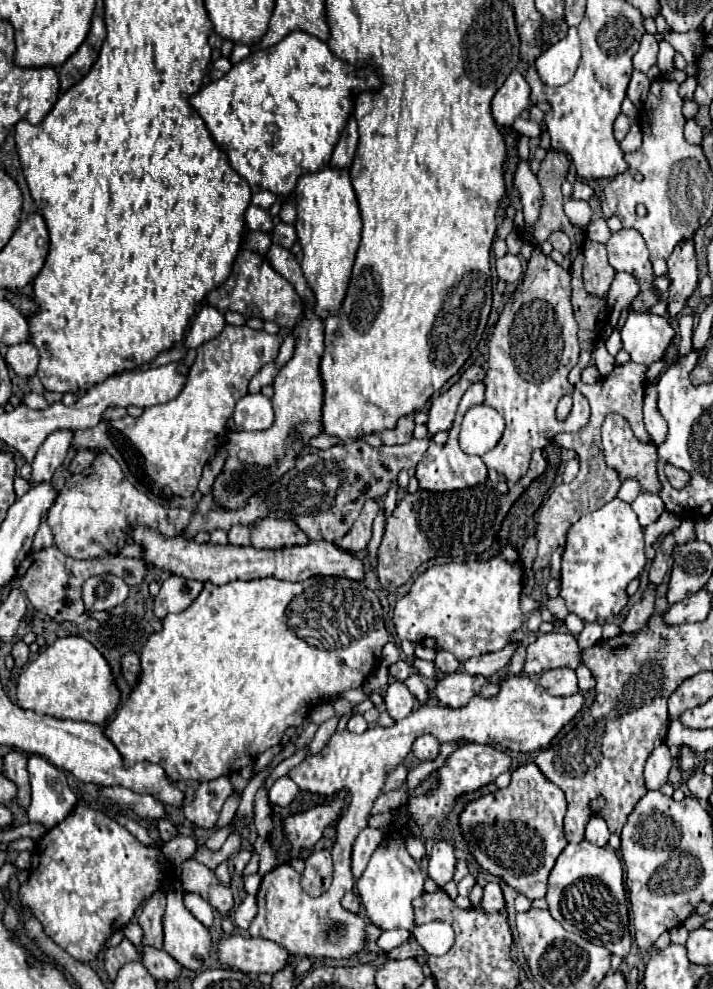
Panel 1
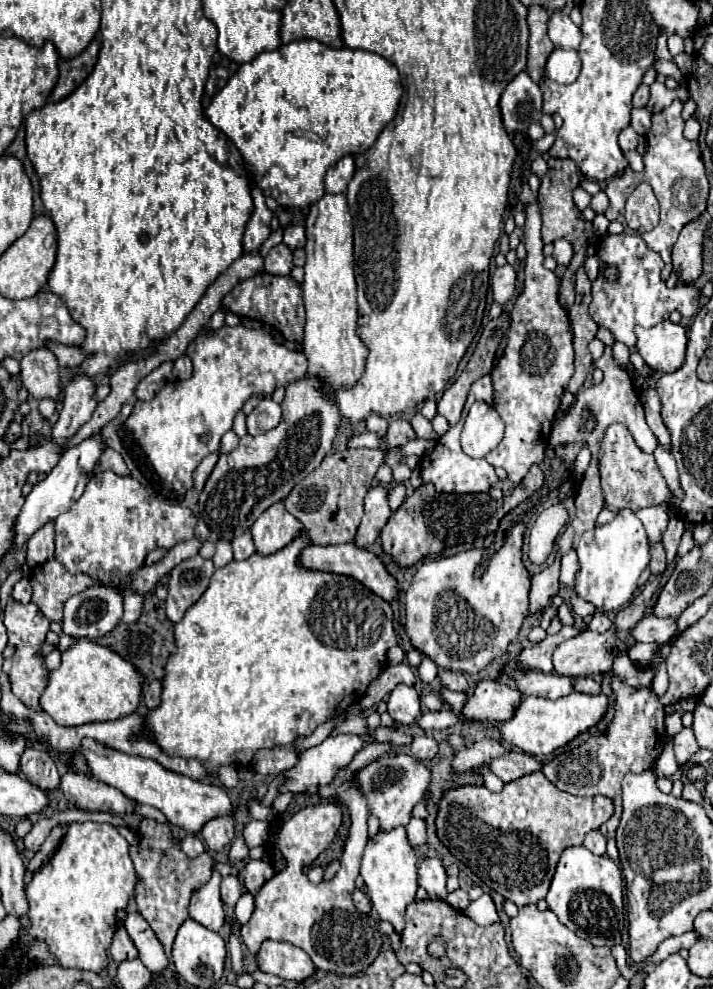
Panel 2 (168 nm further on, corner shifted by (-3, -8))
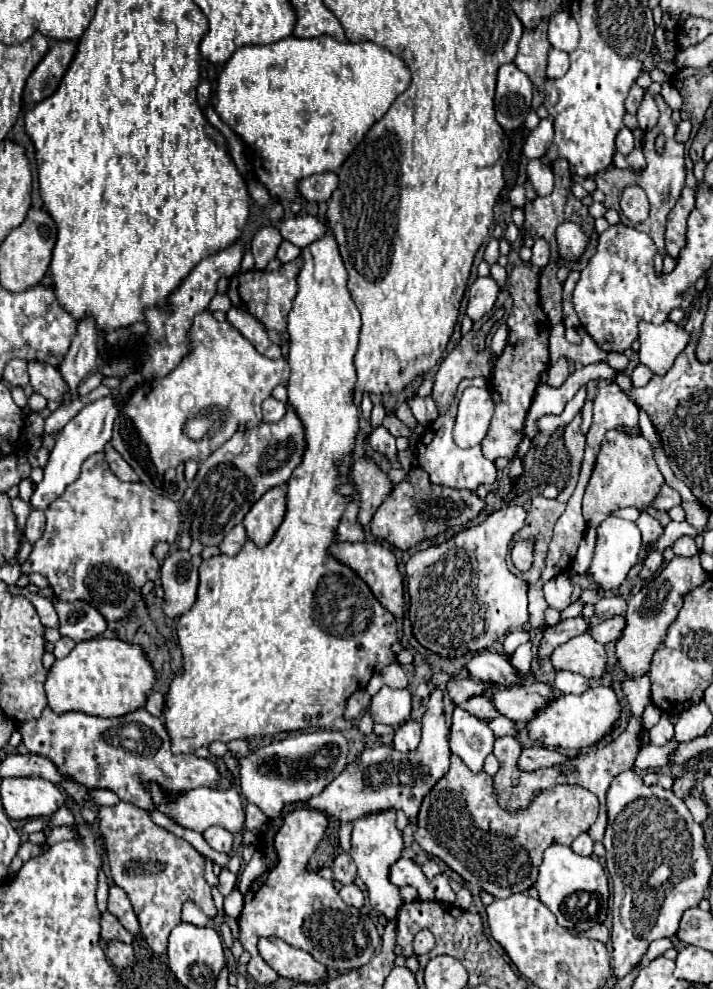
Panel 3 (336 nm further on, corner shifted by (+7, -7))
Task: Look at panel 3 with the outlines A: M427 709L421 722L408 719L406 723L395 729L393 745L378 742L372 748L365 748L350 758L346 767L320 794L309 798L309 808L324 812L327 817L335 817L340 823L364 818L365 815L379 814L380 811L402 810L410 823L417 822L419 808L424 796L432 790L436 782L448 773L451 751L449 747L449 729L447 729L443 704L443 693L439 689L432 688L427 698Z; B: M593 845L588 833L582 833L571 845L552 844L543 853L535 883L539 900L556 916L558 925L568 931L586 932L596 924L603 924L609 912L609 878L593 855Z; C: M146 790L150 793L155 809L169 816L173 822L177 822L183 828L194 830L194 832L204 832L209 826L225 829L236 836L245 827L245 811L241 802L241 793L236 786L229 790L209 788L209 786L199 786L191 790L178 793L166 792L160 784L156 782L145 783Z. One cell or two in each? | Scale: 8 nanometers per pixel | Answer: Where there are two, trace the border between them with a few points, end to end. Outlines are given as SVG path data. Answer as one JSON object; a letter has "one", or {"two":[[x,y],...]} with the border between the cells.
{"A":{"two":[[420,722],[420,738],[414,749],[402,752],[392,746]]},"B":{"two":[[570,845],[569,847],[575,853],[587,856],[593,855]]},"C":"one"}

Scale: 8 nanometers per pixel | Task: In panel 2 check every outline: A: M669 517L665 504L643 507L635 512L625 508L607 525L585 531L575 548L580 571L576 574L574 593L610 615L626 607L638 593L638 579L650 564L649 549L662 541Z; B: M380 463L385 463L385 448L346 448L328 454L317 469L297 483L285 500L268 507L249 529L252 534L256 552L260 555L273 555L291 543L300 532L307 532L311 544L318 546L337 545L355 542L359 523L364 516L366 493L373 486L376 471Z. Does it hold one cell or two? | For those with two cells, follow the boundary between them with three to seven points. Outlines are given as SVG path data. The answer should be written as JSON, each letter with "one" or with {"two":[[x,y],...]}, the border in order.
{"A":{"two":[[635,512],[637,518],[643,524],[643,529],[651,544]]},"B":{"two":[[285,500],[284,507],[301,522],[304,530]]}}

